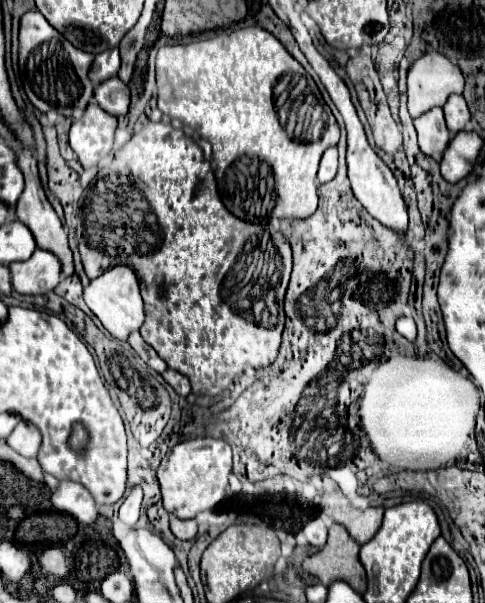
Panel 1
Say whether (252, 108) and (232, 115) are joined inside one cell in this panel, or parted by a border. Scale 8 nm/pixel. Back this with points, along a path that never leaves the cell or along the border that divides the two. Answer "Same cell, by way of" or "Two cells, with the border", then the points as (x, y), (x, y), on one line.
Same cell, by way of (248, 131), (233, 121)

